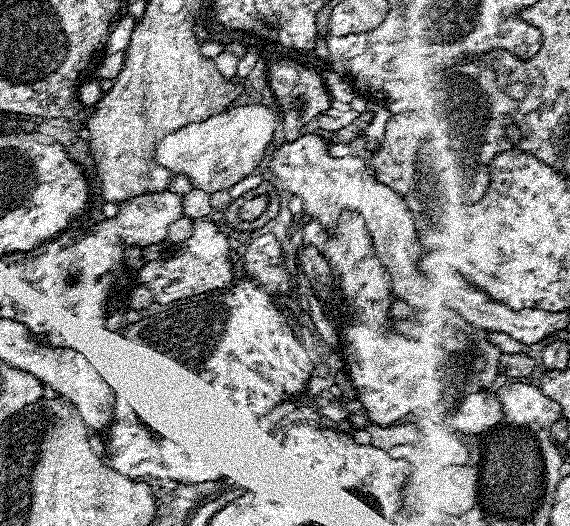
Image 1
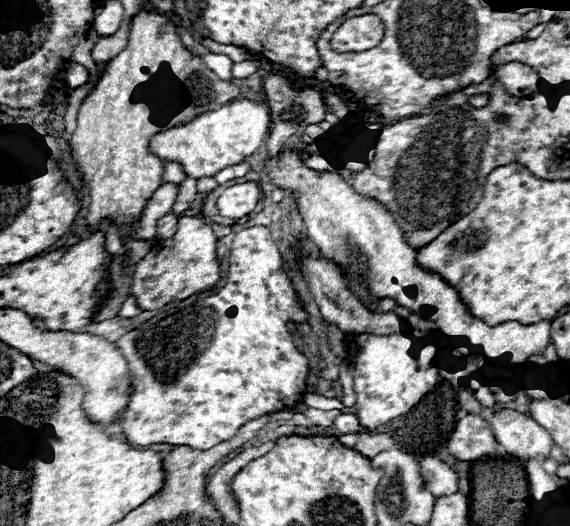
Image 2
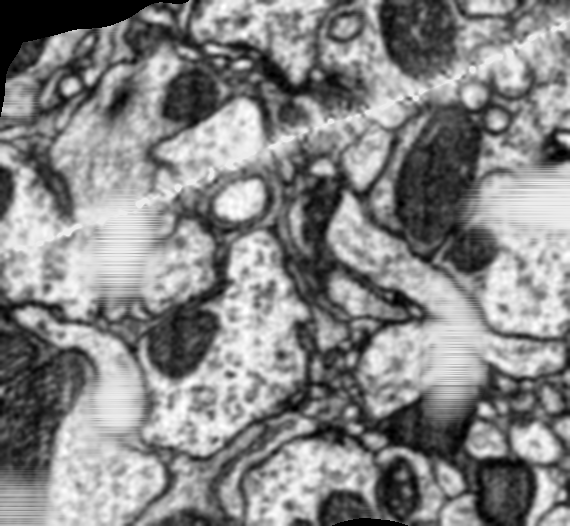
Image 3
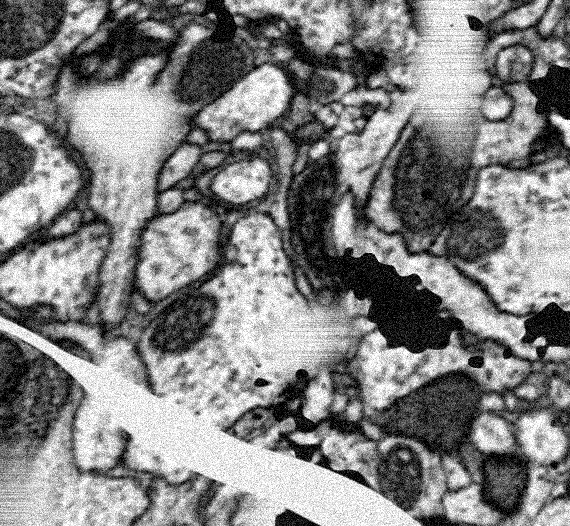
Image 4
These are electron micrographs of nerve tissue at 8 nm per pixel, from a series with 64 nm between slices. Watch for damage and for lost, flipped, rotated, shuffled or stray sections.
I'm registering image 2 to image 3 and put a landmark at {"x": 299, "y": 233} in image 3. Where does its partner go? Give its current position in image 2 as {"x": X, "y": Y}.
{"x": 292, "y": 229}

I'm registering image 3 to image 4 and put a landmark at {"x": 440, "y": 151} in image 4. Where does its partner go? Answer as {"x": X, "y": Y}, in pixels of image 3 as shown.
{"x": 439, "y": 164}

